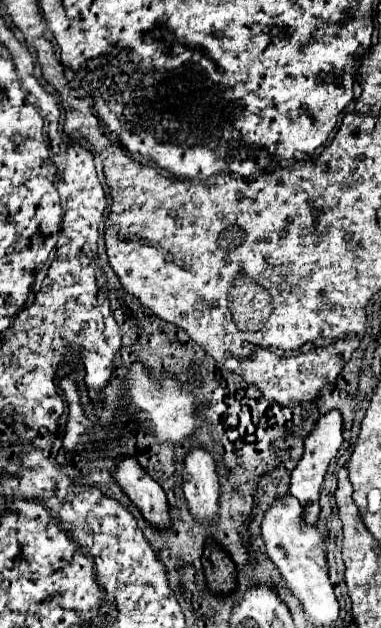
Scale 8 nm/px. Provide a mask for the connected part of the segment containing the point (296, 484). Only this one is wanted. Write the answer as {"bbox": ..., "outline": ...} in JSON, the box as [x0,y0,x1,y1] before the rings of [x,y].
{"bbox":[290,410,342,524],"outline":[[[332,410],[332,412],[328,412],[326,416],[322,416],[316,422],[314,430],[306,438],[304,456],[298,462],[298,466],[294,468],[294,472],[292,472],[290,494],[294,498],[298,498],[298,502],[304,508],[304,524],[316,524],[318,522],[318,512],[320,512],[318,496],[320,496],[320,488],[322,488],[322,482],[324,482],[324,474],[328,470],[328,464],[336,456],[340,444],[342,444],[342,418],[340,418],[340,412],[338,410]]]}

